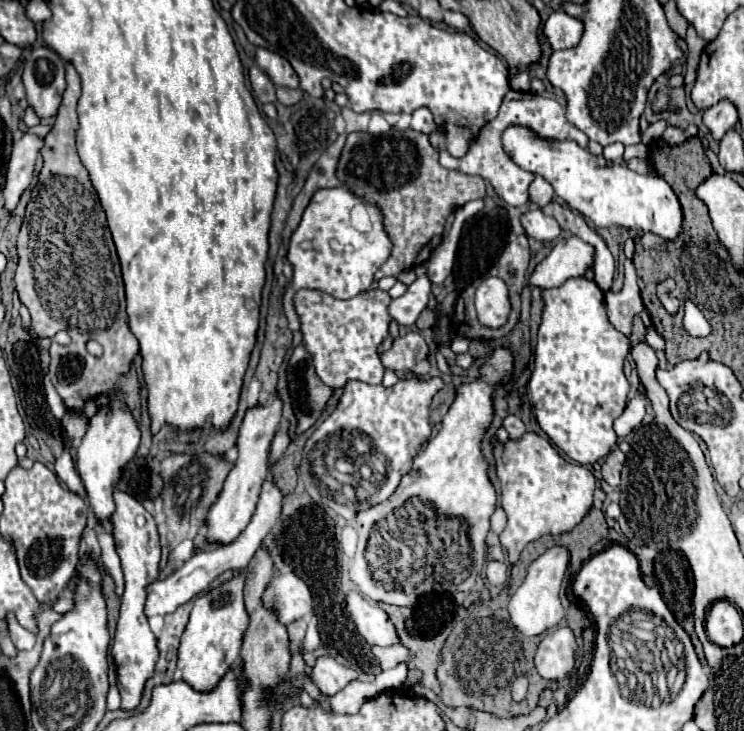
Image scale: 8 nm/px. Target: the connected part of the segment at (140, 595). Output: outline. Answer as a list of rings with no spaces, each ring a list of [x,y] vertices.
[[[116,491],[114,493],[116,511],[112,515],[112,535],[116,541],[116,551],[122,559],[122,571],[126,589],[122,595],[120,619],[112,643],[112,659],[116,663],[116,685],[122,697],[122,711],[134,711],[140,705],[142,691],[146,681],[154,675],[154,667],[158,661],[158,641],[156,635],[150,631],[148,619],[144,617],[144,601],[146,601],[146,587],[158,579],[158,563],[160,563],[160,541],[154,517],[136,501],[132,495]]]

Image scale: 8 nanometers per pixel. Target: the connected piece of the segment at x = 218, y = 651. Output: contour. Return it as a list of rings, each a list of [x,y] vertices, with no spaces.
[[[244,573],[220,585],[218,589],[212,589],[210,593],[198,597],[194,603],[190,621],[180,639],[178,667],[182,669],[182,681],[192,685],[192,689],[200,693],[212,691],[224,677],[224,673],[228,673],[228,669],[232,669],[232,665],[238,663],[242,635],[250,623],[242,591],[244,591]]]

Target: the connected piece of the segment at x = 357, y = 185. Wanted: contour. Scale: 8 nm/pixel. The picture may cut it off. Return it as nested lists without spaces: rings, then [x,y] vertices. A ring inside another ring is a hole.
[[[392,129],[390,133],[380,135],[380,137],[370,135],[370,133],[350,133],[346,139],[346,145],[342,149],[342,157],[340,157],[340,165],[338,165],[338,179],[346,187],[350,187],[356,195],[378,205],[384,213],[384,227],[386,227],[386,233],[388,233],[390,241],[394,243],[394,247],[392,247],[388,261],[378,269],[376,279],[398,277],[400,271],[418,267],[424,261],[428,261],[432,249],[442,239],[446,217],[452,211],[456,211],[458,207],[466,205],[468,201],[482,199],[486,195],[482,177],[472,177],[472,175],[464,175],[460,171],[444,169],[438,163],[438,151],[432,149],[428,135],[412,131],[412,129],[406,129],[402,133],[398,129]]]

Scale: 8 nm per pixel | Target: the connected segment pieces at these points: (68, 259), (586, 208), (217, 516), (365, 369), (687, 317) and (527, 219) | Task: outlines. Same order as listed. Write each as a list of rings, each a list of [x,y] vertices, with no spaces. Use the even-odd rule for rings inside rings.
[[[66,63],[66,81],[68,87],[56,121],[40,149],[44,167],[36,185],[38,203],[26,209],[18,235],[16,291],[20,301],[28,307],[32,327],[40,337],[52,339],[62,329],[70,335],[70,345],[64,347],[56,341],[50,345],[50,379],[66,409],[82,413],[88,399],[102,393],[120,393],[118,379],[130,371],[140,347],[128,327],[124,283],[116,247],[106,227],[106,215],[88,171],[76,153],[74,137],[78,129],[76,105],[80,97],[80,77],[70,63]],[[90,339],[102,345],[102,357],[94,357],[86,351]]]
[[[508,127],[502,141],[504,149],[522,169],[544,177],[554,187],[556,195],[570,205],[570,209],[580,211],[596,227],[618,225],[640,233],[650,231],[666,241],[674,241],[684,231],[680,201],[672,187],[660,177],[640,175],[618,163],[606,161],[602,155],[594,157],[574,141],[540,139],[526,127]]]
[[[272,397],[272,401],[264,407],[258,405],[254,409],[248,409],[248,413],[242,421],[240,433],[238,433],[238,459],[224,481],[222,493],[218,495],[216,503],[212,505],[212,509],[208,511],[208,517],[206,517],[206,525],[208,525],[206,541],[208,543],[230,545],[248,525],[248,521],[256,509],[262,483],[268,475],[268,449],[270,449],[274,431],[280,423],[280,413],[282,413],[282,401],[278,397]]]
[[[300,289],[294,295],[294,309],[302,323],[302,343],[310,353],[316,375],[324,385],[338,389],[344,387],[350,379],[358,379],[370,385],[382,383],[384,365],[380,363],[376,349],[388,335],[390,301],[390,295],[380,289],[368,289],[346,301],[312,289]]]
[[[690,299],[684,301],[684,307],[686,307],[686,313],[684,313],[684,329],[692,337],[706,337],[706,335],[710,335],[712,329],[710,329],[710,323],[706,321],[706,317],[702,315],[702,311]]]
[[[532,209],[522,217],[522,225],[526,229],[528,237],[534,237],[538,241],[552,241],[554,237],[560,235],[560,225],[554,217],[548,217],[542,213],[542,209]]]

